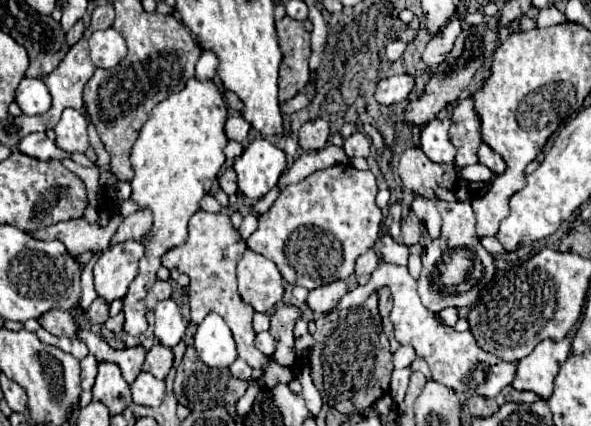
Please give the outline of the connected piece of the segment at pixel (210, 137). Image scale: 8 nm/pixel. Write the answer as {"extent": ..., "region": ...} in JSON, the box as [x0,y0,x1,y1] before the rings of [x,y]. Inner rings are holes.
{"extent":[124,77,228,337],"region":[[[192,77],[186,81],[182,91],[172,93],[152,109],[150,119],[142,127],[140,137],[132,147],[132,199],[140,205],[140,209],[152,209],[154,215],[152,231],[144,241],[146,253],[140,259],[138,275],[124,297],[124,331],[132,337],[146,333],[148,323],[144,299],[148,289],[156,283],[160,257],[168,249],[178,247],[188,239],[188,221],[200,209],[198,201],[210,191],[218,171],[224,165],[224,147],[228,143],[224,133],[226,119],[228,105],[216,83],[210,79],[200,81]]]}

